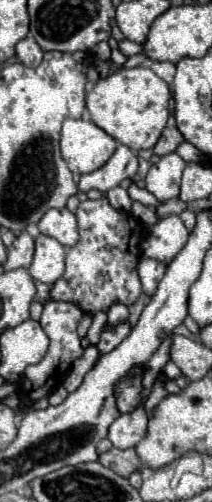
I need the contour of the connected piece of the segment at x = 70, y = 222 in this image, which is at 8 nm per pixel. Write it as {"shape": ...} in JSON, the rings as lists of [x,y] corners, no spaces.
{"shape":[[[68,208],[48,210],[42,216],[42,220],[38,222],[38,228],[44,236],[50,236],[50,238],[58,240],[66,248],[70,248],[70,246],[74,246],[74,242],[78,242],[76,216]]]}

